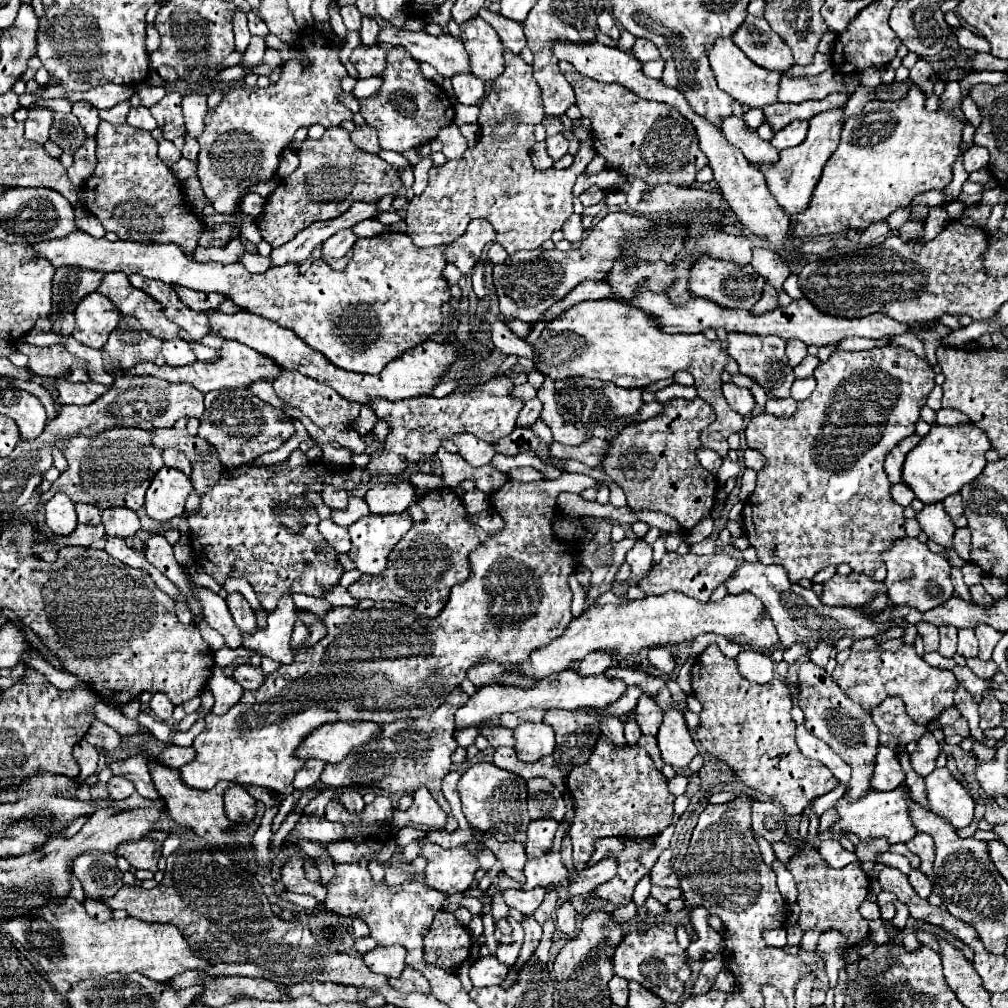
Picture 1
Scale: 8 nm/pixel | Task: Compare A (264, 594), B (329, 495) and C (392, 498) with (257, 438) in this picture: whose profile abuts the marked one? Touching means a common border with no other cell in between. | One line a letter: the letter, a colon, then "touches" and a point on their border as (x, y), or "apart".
A: touches (238, 465)
B: apart
C: apart

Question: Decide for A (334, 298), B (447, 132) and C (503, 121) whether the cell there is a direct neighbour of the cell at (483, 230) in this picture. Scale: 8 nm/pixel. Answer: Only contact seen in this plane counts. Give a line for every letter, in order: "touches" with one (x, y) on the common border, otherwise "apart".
A: touches (444, 254)
B: apart
C: touches (469, 224)

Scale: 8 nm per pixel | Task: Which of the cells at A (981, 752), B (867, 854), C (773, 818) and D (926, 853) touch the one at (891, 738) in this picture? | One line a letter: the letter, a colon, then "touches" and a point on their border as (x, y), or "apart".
A: apart
B: apart
C: apart
D: apart

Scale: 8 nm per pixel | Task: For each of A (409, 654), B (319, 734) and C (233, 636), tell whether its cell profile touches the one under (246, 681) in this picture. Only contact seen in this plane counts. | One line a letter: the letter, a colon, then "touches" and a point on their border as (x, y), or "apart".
A: touches (258, 687)
B: apart
C: apart

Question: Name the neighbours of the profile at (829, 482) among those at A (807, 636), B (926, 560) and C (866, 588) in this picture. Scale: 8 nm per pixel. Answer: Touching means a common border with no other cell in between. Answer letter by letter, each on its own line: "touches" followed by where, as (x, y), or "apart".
A: touches (783, 567)
B: touches (884, 559)
C: touches (868, 576)

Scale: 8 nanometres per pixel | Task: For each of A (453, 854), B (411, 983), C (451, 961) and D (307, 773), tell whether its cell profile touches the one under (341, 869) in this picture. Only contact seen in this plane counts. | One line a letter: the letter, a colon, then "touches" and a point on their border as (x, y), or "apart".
A: touches (433, 888)
B: touches (413, 968)
C: touches (426, 935)
D: apart

